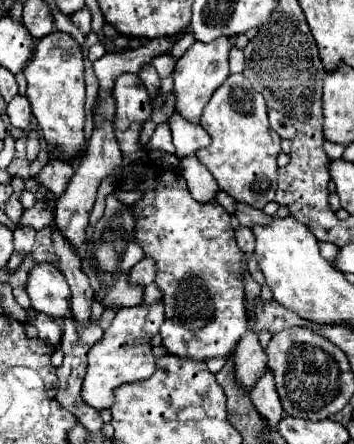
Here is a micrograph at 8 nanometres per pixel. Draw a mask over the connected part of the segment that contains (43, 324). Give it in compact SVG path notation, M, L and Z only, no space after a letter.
M39 313L37 319L35 319L35 327L39 329L39 339L43 339L45 343L49 343L53 347L59 347L59 343L61 343L61 327L51 317Z

